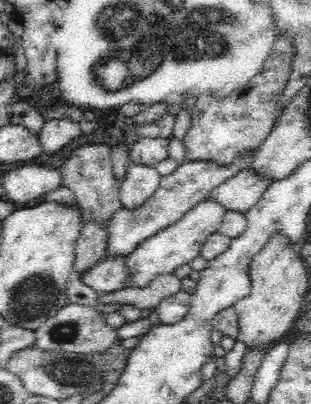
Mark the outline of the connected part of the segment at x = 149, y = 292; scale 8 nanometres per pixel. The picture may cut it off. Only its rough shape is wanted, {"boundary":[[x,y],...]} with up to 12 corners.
{"boundary":[[160,274],[144,287],[101,293],[102,303],[155,310],[181,289],[180,278]]}

